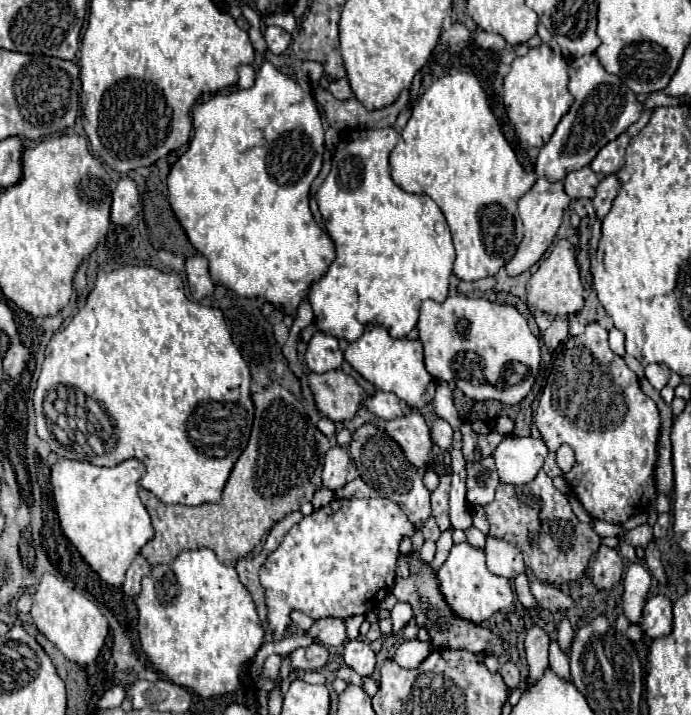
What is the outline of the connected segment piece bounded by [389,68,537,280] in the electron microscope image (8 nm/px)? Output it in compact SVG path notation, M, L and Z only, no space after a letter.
M464 68L435 79L415 104L401 138L405 146L389 158L391 178L405 192L427 194L445 214L457 252L453 274L461 280L495 276L515 254L517 202L537 178L525 178L475 74Z

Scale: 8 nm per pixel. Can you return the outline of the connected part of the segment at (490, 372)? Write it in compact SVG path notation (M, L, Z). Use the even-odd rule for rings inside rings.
M459 294L443 304L425 300L417 330L425 348L425 368L435 380L455 382L473 400L497 400L507 406L519 404L531 392L541 362L539 340L513 306ZM511 364L513 370L507 370Z

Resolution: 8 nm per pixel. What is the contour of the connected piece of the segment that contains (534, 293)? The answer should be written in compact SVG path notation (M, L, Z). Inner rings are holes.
M559 240L551 254L539 264L537 272L531 276L527 284L527 304L535 310L553 314L553 316L569 316L583 308L583 284L579 280L575 246L569 240Z

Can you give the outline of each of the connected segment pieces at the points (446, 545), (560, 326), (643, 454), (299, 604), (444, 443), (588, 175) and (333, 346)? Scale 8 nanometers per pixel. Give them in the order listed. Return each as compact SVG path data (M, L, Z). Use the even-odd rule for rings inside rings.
M451 528L449 530L445 530L443 534L441 534L441 538L437 540L437 554L435 554L435 558L433 558L433 562L431 562L431 568L433 568L433 574L443 566L443 562L445 562L445 558L449 556L449 550L451 550L451 546L453 546L453 542L451 542Z
M555 318L553 324L545 330L543 342L545 342L545 346L549 350L555 350L567 336L569 336L569 332L567 332L567 320L565 318Z
M597 322L589 324L583 334L571 336L555 354L547 386L539 400L535 424L549 448L549 456L543 470L551 478L563 476L571 486L573 494L577 494L577 500L591 514L591 518L621 524L627 518L641 514L643 508L647 508L655 500L653 470L657 460L659 410L655 402L641 392L635 372L627 368L621 356L611 352L607 344L607 330ZM561 444L569 444L575 452L575 466L567 474L563 474L563 470L555 464L555 450Z
M335 498L305 516L259 568L259 580L265 588L267 628L275 636L285 636L293 624L293 610L305 612L313 620L347 620L379 608L393 590L399 544L413 532L403 510L387 498Z
M435 420L431 426L431 440L435 446L439 446L441 450L449 450L451 448L451 438L453 438L453 430L445 420Z
M585 166L581 170L569 172L567 178L563 180L563 184L565 184L565 192L573 200L577 200L577 198L593 198L595 188L599 184L599 178L593 174L593 170L589 166Z
M317 332L307 348L305 362L311 372L329 372L329 370L339 370L343 364L343 352L339 350L337 338Z

